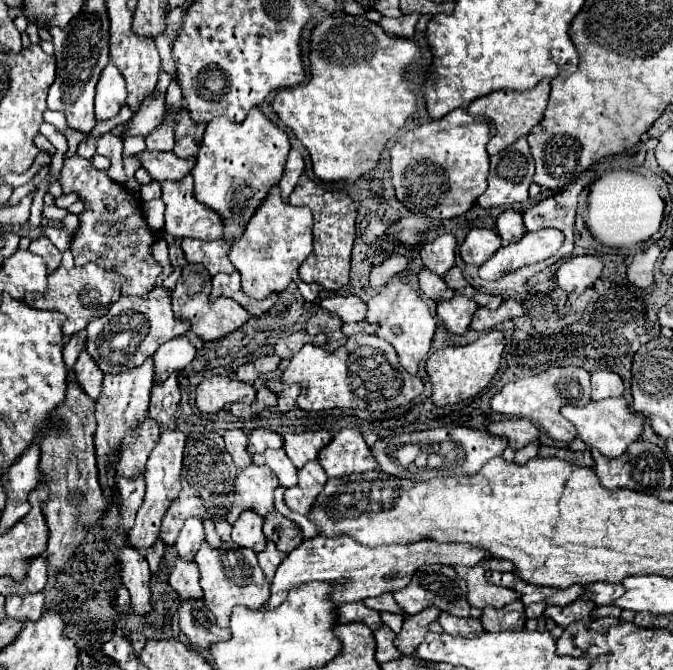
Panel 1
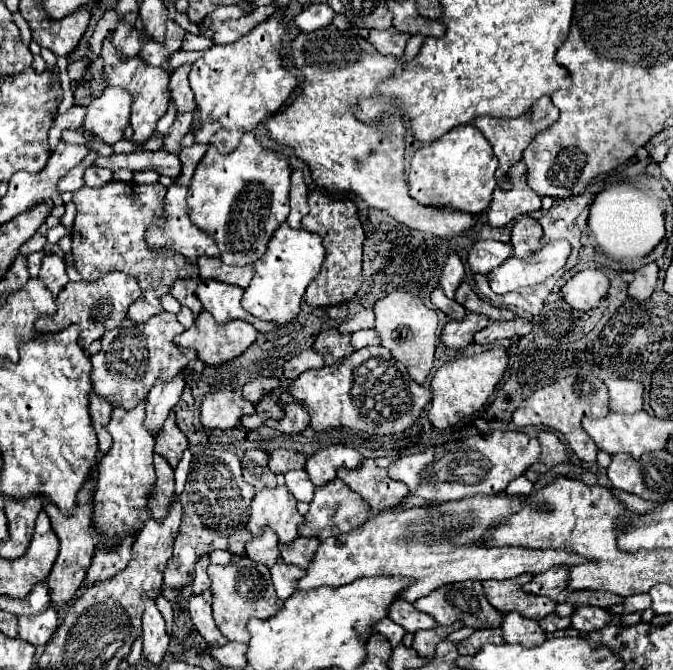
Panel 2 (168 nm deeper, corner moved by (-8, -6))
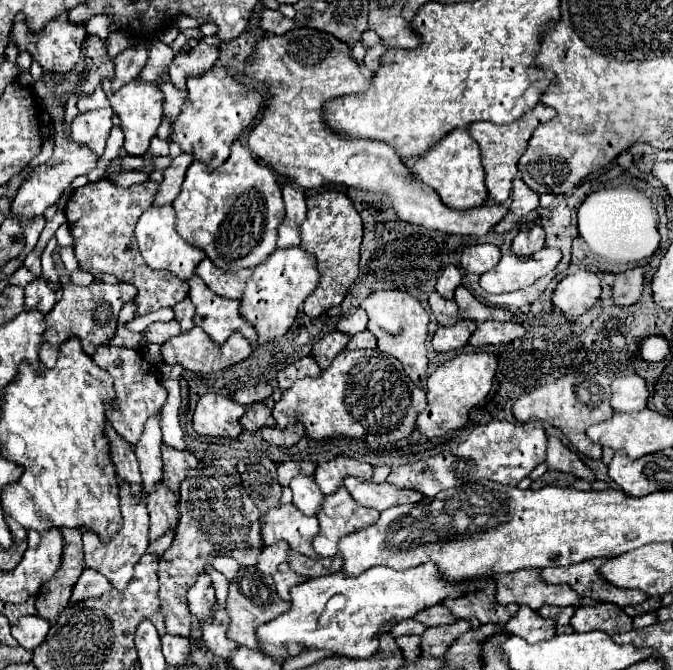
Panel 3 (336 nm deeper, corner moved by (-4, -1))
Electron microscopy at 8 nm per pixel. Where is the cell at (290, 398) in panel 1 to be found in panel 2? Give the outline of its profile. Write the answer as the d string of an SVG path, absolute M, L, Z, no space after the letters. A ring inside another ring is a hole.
M286 403L282 405L284 409L284 417L280 421L274 421L274 429L282 431L282 433L300 433L308 427L308 413L302 405L298 403Z

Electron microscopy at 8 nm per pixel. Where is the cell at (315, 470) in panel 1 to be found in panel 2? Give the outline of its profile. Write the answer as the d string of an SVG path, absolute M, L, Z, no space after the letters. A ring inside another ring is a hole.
M334 479L322 487L316 487L314 499L310 503L310 511L304 515L304 523L298 527L298 533L306 537L318 537L320 541L324 541L328 537L356 529L368 519L368 515L370 515L370 509L362 501L362 497L358 497L358 493L354 493L350 487L346 487L344 481Z

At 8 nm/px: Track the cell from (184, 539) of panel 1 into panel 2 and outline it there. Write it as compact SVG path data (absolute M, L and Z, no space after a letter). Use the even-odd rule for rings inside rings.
M204 553L200 559L198 559L198 565L196 565L196 575L194 575L194 581L192 581L192 591L194 593L202 593L210 587L210 579L206 575L206 567L210 565L210 559L208 559L208 553Z

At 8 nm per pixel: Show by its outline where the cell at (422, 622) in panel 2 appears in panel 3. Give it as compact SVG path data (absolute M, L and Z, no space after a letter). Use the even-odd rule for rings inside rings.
M442 604L418 612L418 614L414 616L414 620L424 622L424 624L428 624L428 626L440 626L440 624L454 624L454 622L456 622L456 618L452 616L452 612L450 612L446 606L442 606Z

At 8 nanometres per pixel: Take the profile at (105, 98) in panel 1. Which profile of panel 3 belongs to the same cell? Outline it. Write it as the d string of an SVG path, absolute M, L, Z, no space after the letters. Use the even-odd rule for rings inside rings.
M112 108L78 114L72 122L72 138L78 144L86 144L96 156L102 156L108 132L112 128L112 114Z

